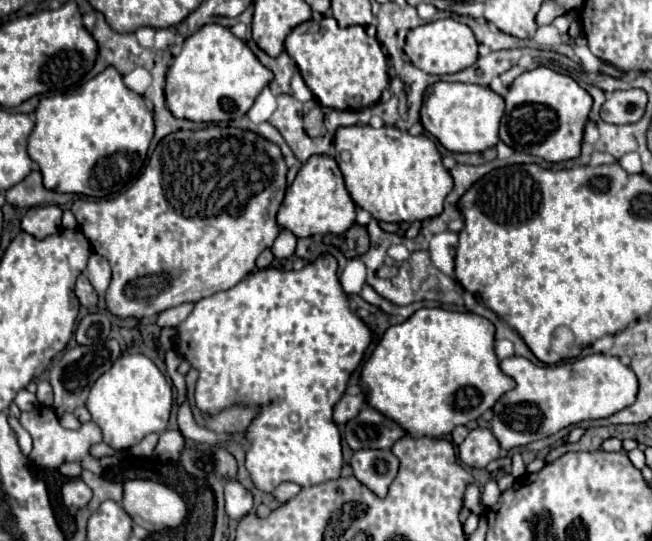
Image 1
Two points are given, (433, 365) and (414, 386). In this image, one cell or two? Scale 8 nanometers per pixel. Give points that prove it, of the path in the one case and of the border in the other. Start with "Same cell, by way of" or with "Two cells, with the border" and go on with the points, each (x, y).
Same cell, by way of (415, 389)

